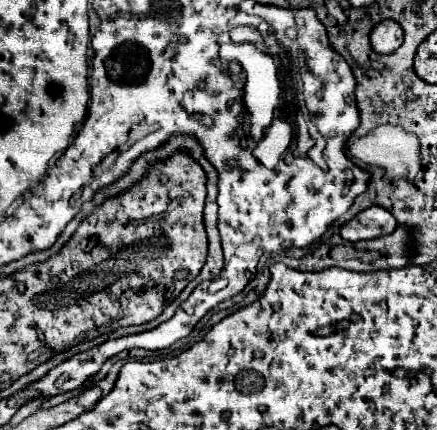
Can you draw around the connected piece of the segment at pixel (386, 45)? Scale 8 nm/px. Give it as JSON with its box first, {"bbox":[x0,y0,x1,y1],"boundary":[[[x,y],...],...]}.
{"bbox":[371,20,403,54],"boundary":[[[383,20],[373,28],[371,44],[375,52],[391,54],[403,44],[403,28],[395,20]]]}

